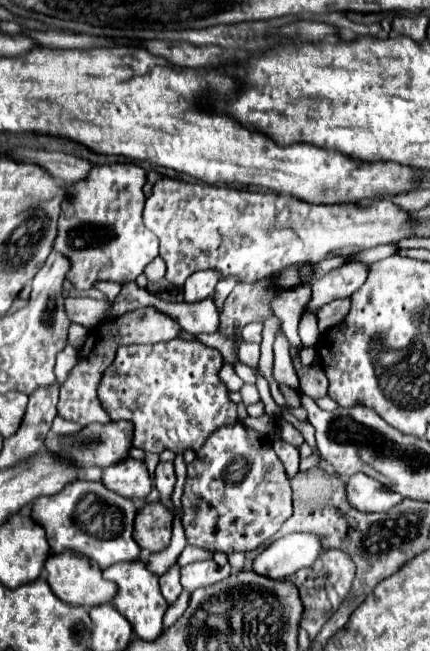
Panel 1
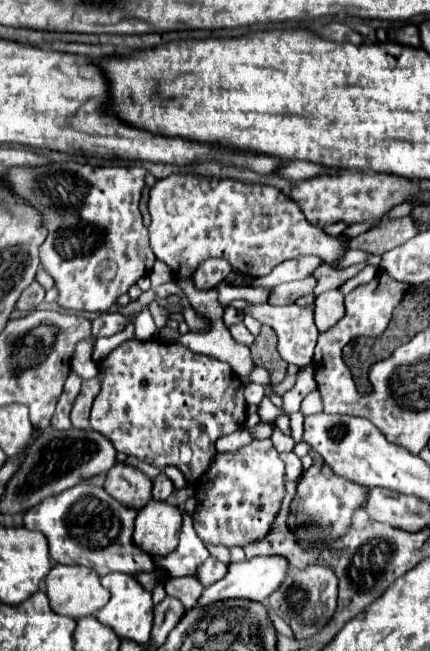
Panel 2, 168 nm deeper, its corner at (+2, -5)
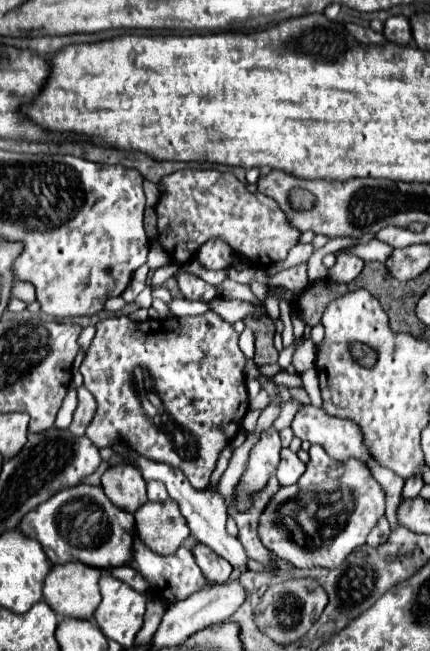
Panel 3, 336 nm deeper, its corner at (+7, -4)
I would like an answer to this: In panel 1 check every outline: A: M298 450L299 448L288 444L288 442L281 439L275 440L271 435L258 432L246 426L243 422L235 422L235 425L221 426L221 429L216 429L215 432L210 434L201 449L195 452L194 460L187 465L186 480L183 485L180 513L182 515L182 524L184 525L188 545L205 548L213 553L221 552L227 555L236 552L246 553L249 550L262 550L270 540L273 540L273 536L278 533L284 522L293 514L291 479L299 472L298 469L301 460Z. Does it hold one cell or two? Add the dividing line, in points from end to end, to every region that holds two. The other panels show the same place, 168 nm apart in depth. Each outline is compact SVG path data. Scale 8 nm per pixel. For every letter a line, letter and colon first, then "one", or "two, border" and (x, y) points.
A: two, border (272, 438), (271, 447), (290, 479)

